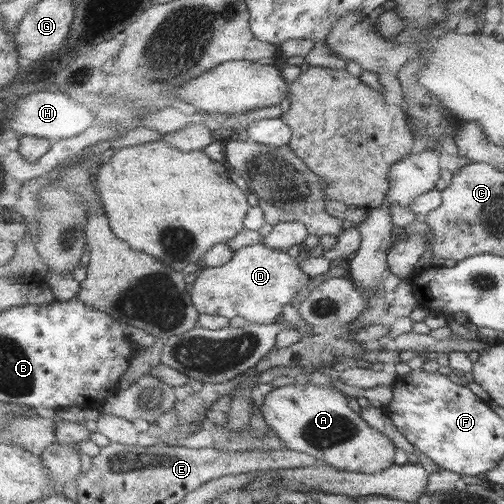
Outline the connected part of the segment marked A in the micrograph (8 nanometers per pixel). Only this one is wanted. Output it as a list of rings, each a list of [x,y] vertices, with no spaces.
[[[299,378],[295,383],[272,389],[261,413],[288,449],[305,452],[339,470],[377,474],[391,468],[395,446],[349,406],[349,398],[335,387],[325,388]]]

